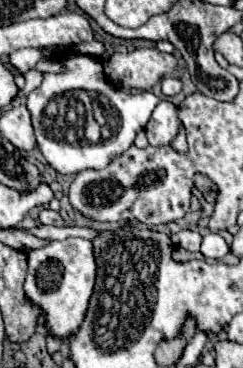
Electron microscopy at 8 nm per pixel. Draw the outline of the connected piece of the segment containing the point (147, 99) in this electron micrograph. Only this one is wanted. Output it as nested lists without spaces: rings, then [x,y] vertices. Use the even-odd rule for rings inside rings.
[[[68,54],[62,58],[66,66],[64,74],[44,74],[42,84],[28,94],[28,110],[36,132],[36,142],[46,162],[60,174],[78,174],[82,170],[106,168],[116,156],[134,144],[134,138],[144,130],[154,106],[160,102],[152,92],[130,94],[106,80],[102,62],[86,54]],[[84,102],[92,102],[94,118],[102,128],[102,142],[92,144],[80,136],[78,110],[86,108]]]

